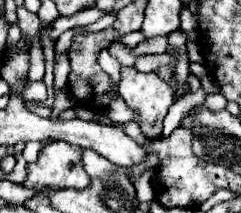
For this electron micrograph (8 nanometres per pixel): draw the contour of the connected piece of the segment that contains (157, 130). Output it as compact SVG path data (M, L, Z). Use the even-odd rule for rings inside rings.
M122 67L118 93L134 111L134 121L148 139L158 139L162 133L162 119L174 103L172 87L156 73L140 73L136 67Z

